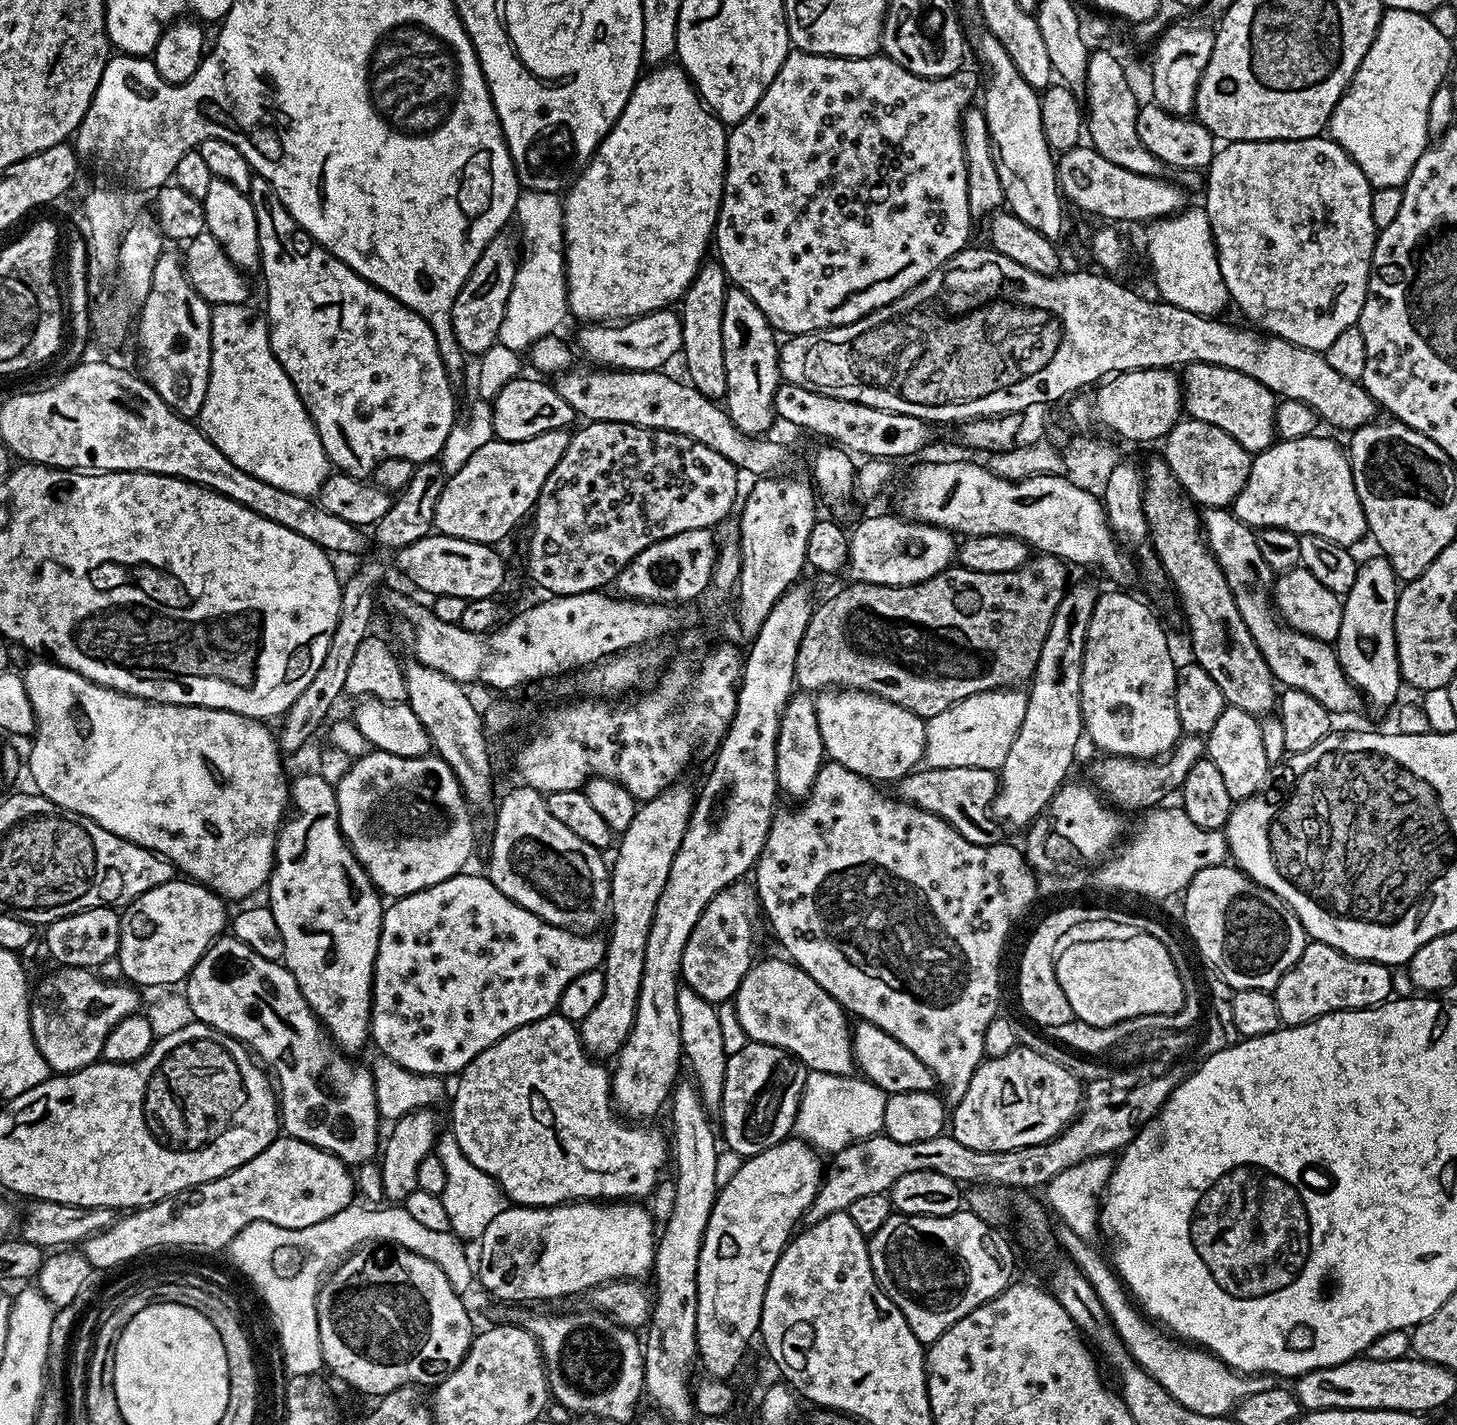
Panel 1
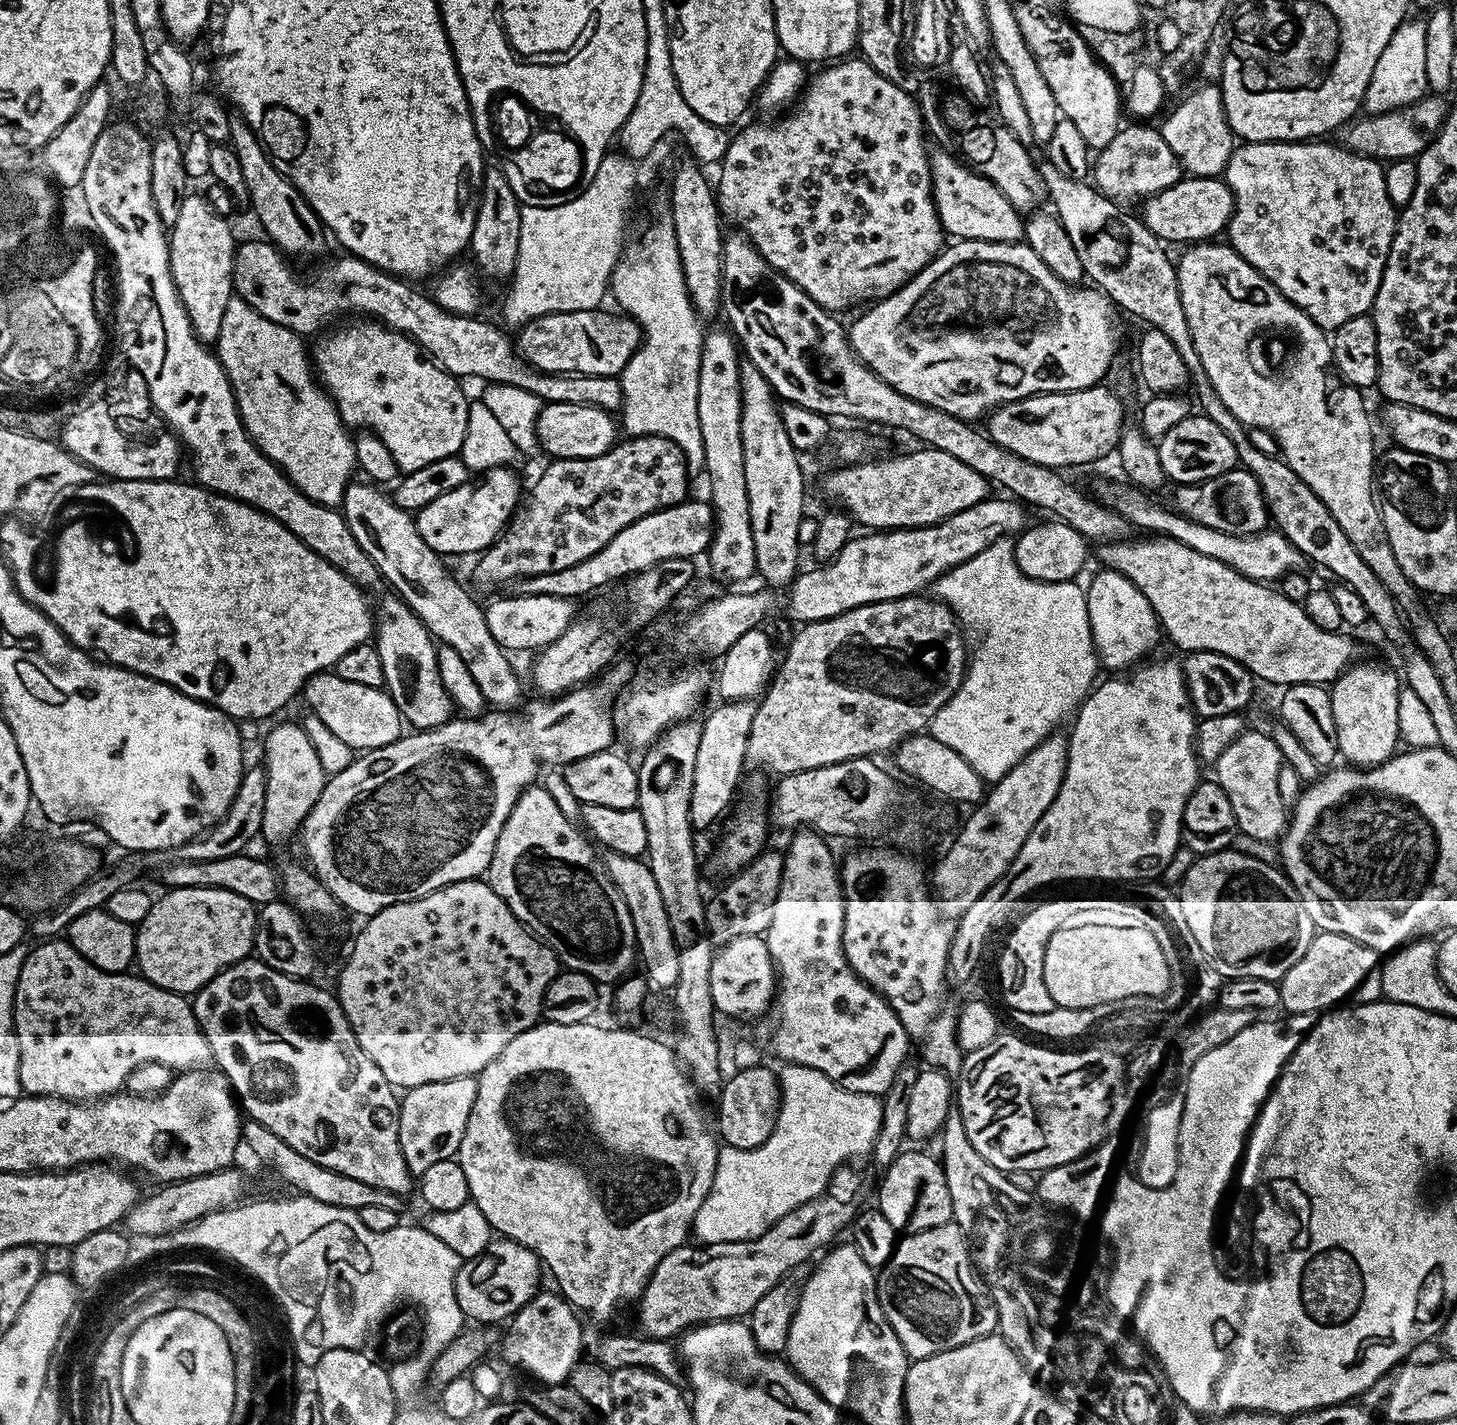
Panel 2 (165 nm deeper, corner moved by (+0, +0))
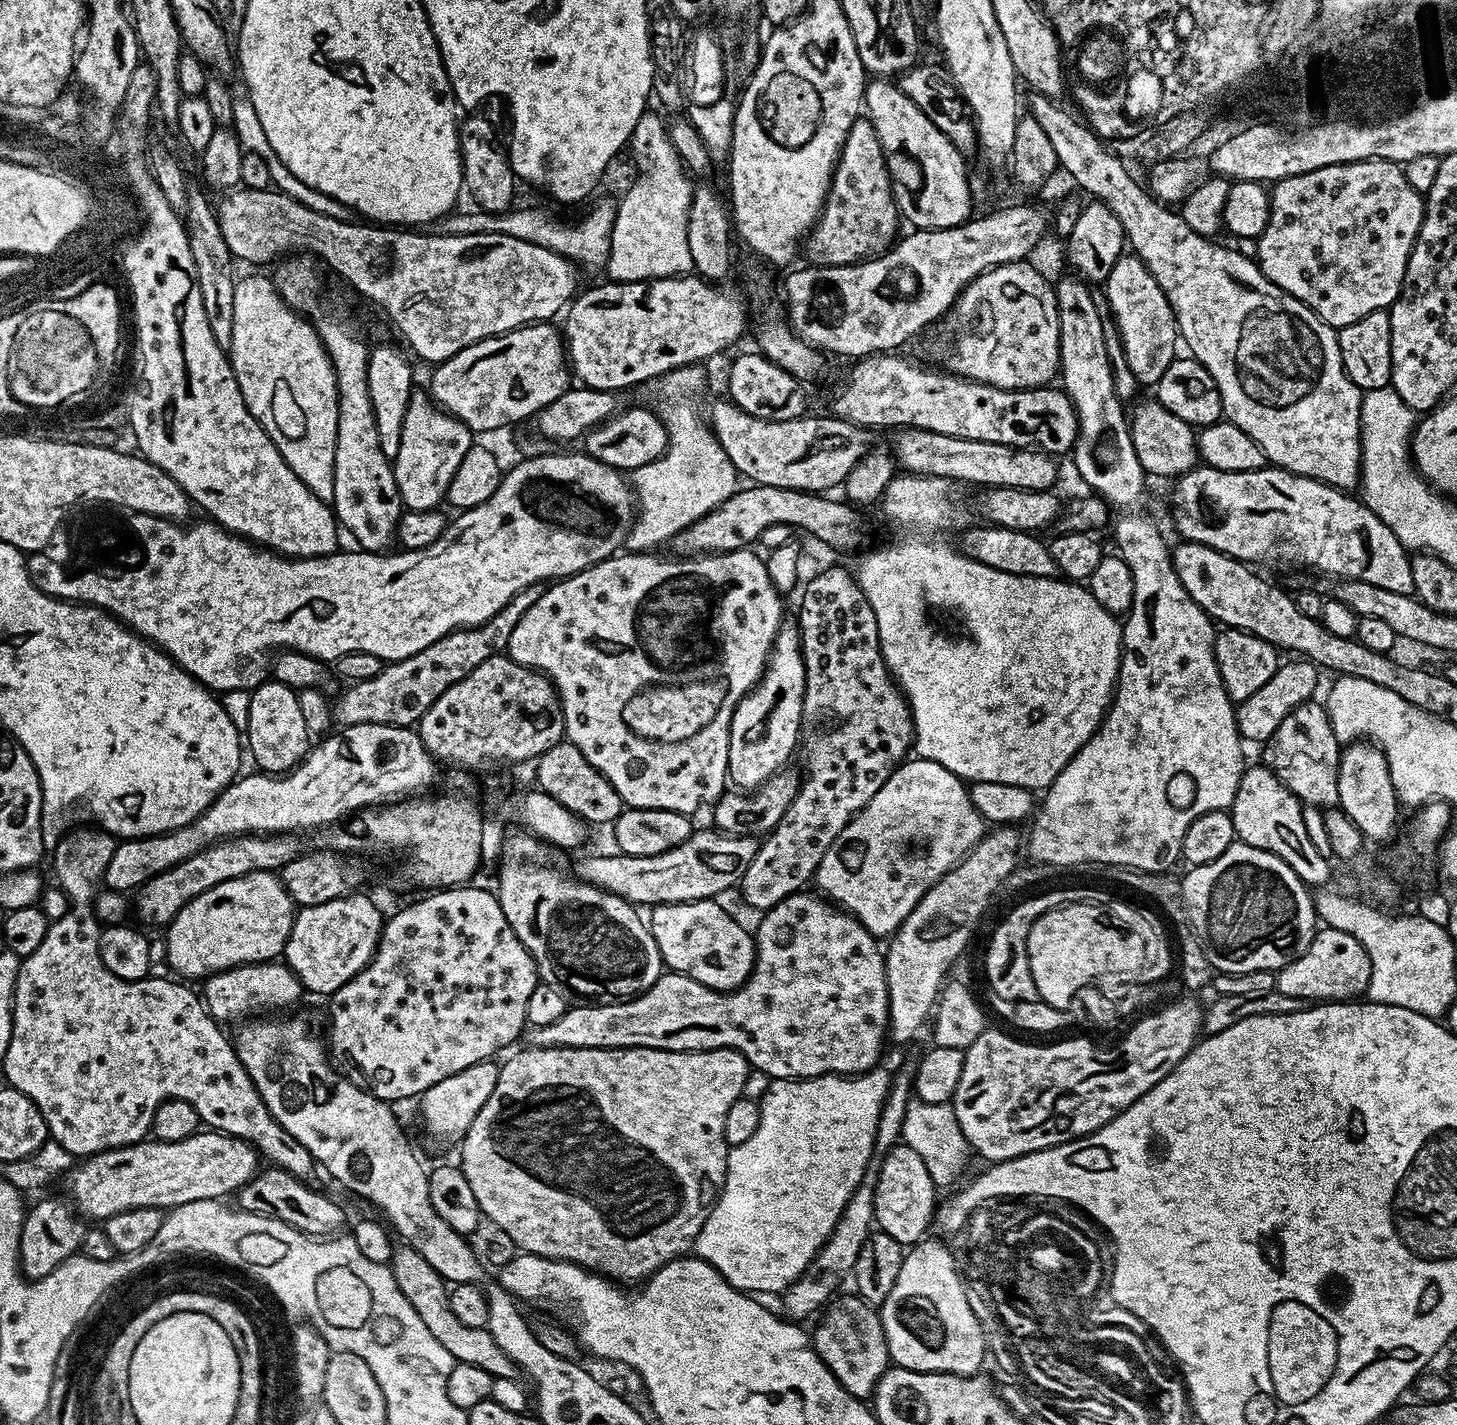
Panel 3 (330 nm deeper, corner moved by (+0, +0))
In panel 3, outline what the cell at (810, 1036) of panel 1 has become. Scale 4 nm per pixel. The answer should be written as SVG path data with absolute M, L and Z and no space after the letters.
M719 899L691 900L685 904L657 904L646 923L660 951L665 969L702 982L715 992L730 992L748 980L756 962L756 941L730 913L724 912Z

